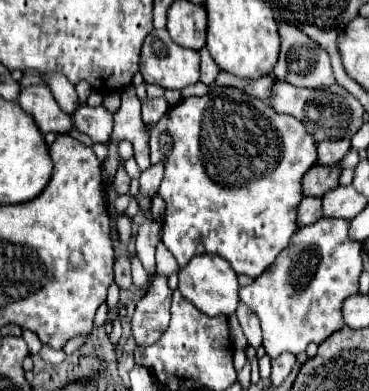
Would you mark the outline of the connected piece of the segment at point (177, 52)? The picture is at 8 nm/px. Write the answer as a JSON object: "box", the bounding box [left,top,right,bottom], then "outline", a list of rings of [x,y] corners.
{"box":[140,28,200,90],"outline":[[[166,28],[152,30],[152,34],[148,34],[148,38],[144,40],[144,46],[142,46],[140,74],[150,84],[158,84],[162,88],[178,88],[178,90],[182,90],[186,86],[198,82],[198,78],[200,78],[200,74],[198,74],[198,62],[200,62],[198,52],[178,46],[170,38],[170,34],[168,34]]]}

